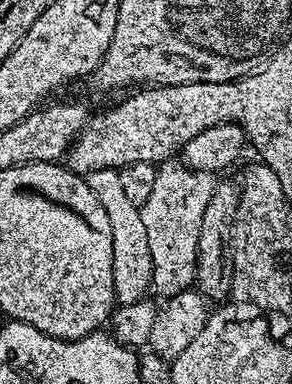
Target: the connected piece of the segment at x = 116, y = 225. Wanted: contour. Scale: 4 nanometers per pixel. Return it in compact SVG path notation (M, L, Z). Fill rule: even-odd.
M113 167L93 171L85 176L86 183L96 193L104 213L108 213L108 225L112 229L112 277L114 278L114 298L121 306L141 303L151 294L154 282L152 248L148 246L148 232L144 230L144 217L132 201L128 201L120 186L120 177Z

